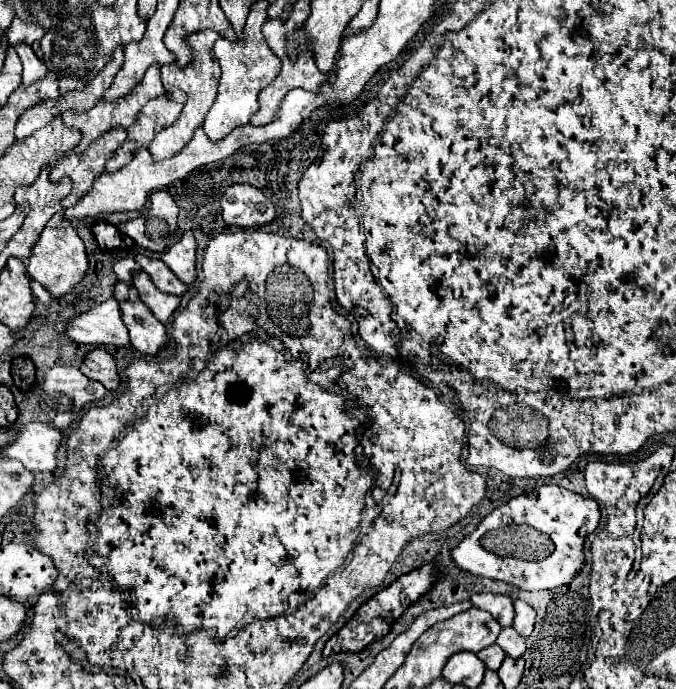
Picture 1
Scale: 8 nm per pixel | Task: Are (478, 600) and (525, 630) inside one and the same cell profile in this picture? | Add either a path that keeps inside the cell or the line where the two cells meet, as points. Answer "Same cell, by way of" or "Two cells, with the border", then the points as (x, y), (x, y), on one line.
Two cells, with the border (512, 626), (515, 615), (515, 609), (513, 606), (514, 599)

